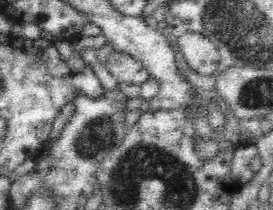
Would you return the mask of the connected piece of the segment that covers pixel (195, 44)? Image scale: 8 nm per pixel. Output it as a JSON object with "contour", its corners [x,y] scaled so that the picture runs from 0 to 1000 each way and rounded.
{"contour":[[[685,152],[648,181],[648,214],[689,319],[744,362],[802,333],[802,233],[751,162]]]}

